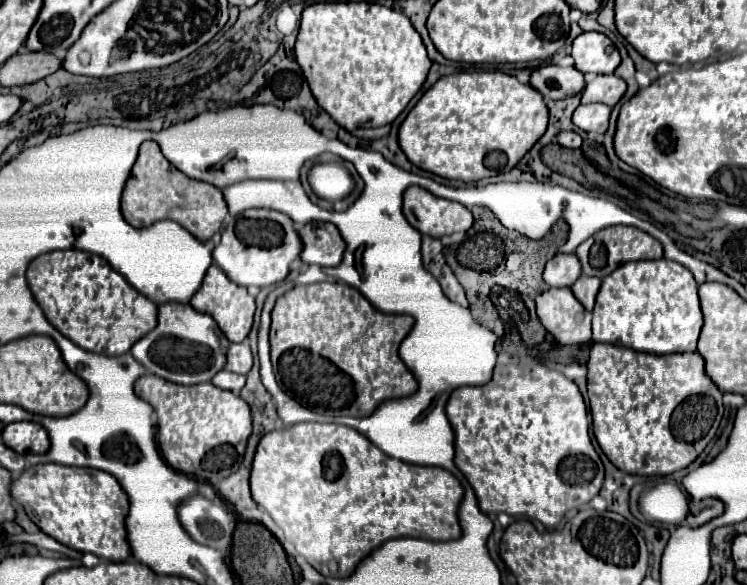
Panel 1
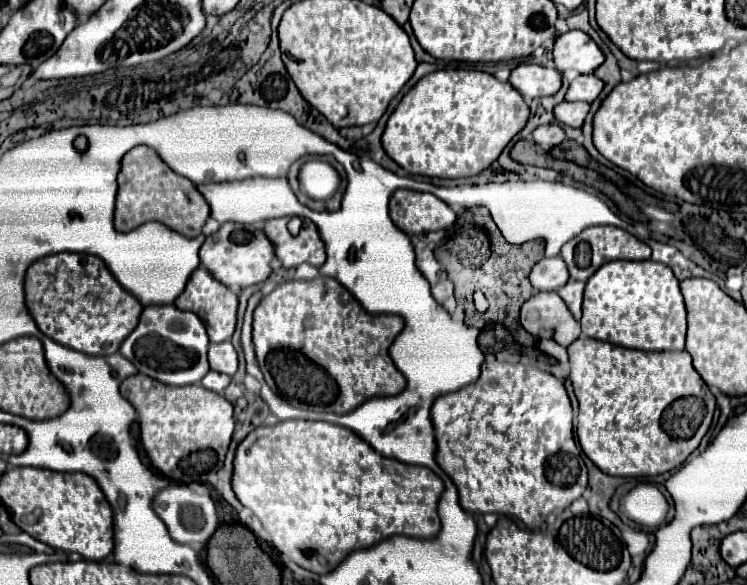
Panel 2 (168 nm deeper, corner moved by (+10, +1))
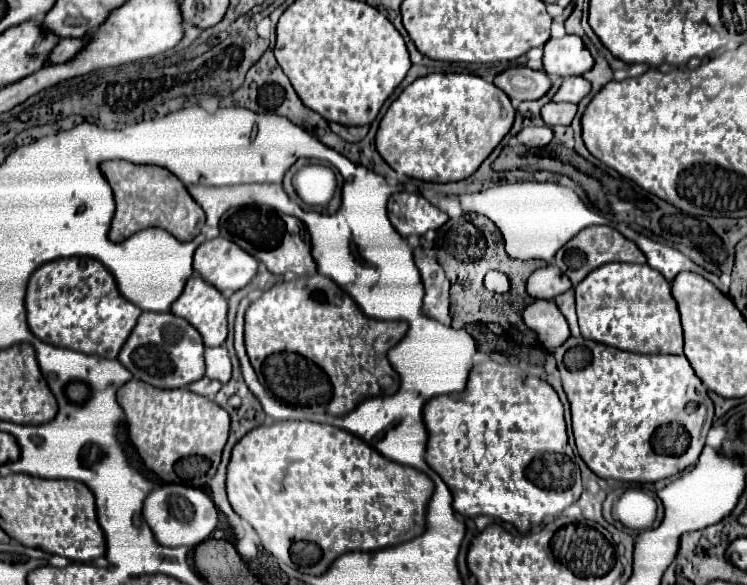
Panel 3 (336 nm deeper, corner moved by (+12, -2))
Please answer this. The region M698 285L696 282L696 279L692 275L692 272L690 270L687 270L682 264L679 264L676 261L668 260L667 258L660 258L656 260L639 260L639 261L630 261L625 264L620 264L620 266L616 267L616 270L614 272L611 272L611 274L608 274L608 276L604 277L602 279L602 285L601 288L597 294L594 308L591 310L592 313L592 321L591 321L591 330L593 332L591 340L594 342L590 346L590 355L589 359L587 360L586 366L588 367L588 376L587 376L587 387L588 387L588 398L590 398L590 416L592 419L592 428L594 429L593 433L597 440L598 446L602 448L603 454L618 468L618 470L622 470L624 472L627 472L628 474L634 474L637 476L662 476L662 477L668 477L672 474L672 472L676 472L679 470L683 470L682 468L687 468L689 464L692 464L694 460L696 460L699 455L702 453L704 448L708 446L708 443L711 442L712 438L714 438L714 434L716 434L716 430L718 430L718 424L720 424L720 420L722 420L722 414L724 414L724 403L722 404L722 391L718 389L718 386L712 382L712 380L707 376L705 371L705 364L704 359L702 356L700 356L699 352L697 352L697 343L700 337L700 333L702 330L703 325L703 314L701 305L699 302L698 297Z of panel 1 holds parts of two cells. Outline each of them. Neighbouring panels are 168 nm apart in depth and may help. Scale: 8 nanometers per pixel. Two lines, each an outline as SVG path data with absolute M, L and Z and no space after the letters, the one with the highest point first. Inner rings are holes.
M667 258L620 264L602 279L591 310L591 340L650 354L697 352L703 325L698 285L690 270Z
M593 343L589 349L586 364L589 413L598 446L608 460L618 470L642 477L668 477L692 464L714 438L725 405L722 404L722 391L707 376L699 352L659 355L607 343Z

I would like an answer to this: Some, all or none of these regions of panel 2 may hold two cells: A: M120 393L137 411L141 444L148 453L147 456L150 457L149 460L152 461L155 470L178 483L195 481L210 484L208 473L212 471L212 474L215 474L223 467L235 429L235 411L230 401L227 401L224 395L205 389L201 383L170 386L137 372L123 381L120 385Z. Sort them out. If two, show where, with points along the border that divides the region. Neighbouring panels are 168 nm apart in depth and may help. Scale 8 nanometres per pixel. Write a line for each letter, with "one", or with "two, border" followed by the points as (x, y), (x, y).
A: one

